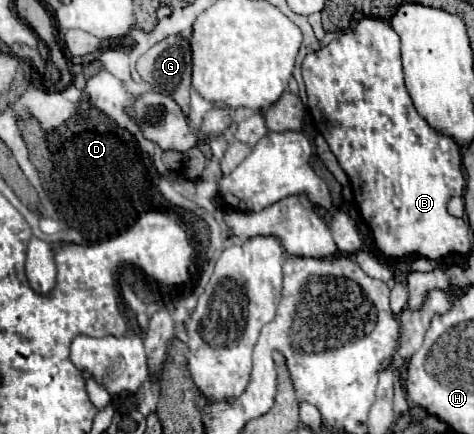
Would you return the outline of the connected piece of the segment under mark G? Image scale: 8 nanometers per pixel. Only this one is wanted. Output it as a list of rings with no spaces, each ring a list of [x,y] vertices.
[[[169,36],[165,40],[161,40],[159,44],[155,44],[153,48],[149,48],[139,60],[137,60],[137,72],[139,76],[153,86],[153,90],[171,96],[181,110],[185,112],[185,116],[189,118],[189,88],[191,88],[191,50],[189,50],[189,42],[181,36]]]

